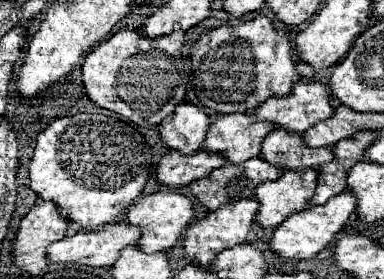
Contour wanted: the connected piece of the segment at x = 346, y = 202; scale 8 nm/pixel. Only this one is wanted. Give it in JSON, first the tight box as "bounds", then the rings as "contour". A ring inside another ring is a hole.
{"bounds":[270,190,356,260],"contour":[[[350,190],[340,192],[338,196],[330,198],[322,206],[310,206],[310,208],[306,208],[302,212],[296,212],[296,214],[288,216],[274,230],[274,234],[270,238],[270,250],[278,252],[280,256],[290,258],[290,260],[308,260],[308,258],[314,258],[344,228],[344,224],[348,222],[352,212],[356,212],[356,196]]]}

